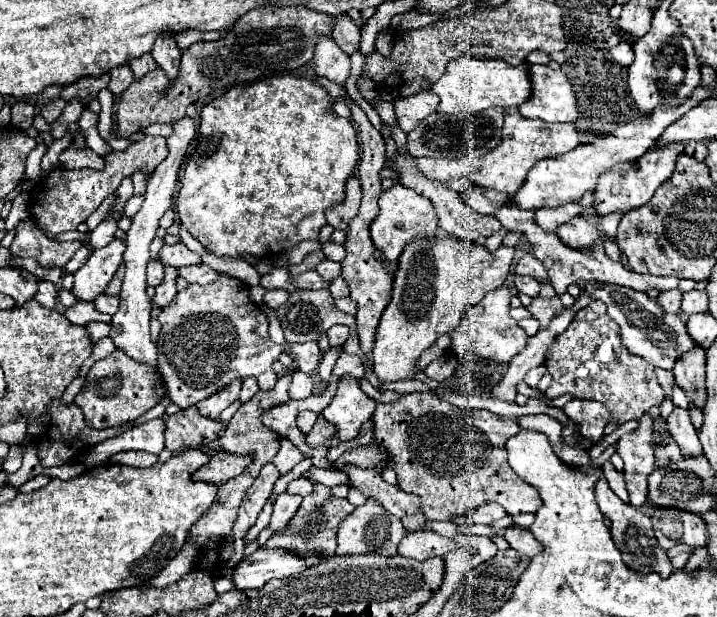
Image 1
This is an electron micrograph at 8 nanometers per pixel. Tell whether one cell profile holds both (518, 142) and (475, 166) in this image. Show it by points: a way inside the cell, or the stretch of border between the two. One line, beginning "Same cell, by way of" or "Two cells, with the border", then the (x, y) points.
Same cell, by way of (501, 166)

